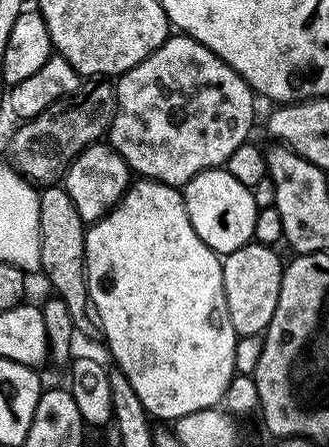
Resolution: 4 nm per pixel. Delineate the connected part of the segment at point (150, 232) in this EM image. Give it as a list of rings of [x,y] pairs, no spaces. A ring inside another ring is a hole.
[[[146,179],[136,180],[128,185],[123,198],[102,219],[94,222],[87,229],[85,255],[87,256],[87,290],[93,307],[97,307],[97,315],[103,328],[102,340],[107,341],[108,347],[111,348],[111,357],[115,360],[112,362],[123,372],[125,379],[129,379],[129,383],[133,383],[133,391],[137,391],[137,399],[141,399],[148,414],[155,419],[160,417],[163,420],[160,422],[173,423],[181,415],[189,415],[193,411],[218,406],[226,398],[229,383],[237,375],[237,369],[235,369],[237,334],[233,323],[229,323],[229,307],[225,303],[223,262],[220,254],[213,252],[199,238],[197,231],[193,231],[182,192],[174,185]]]

